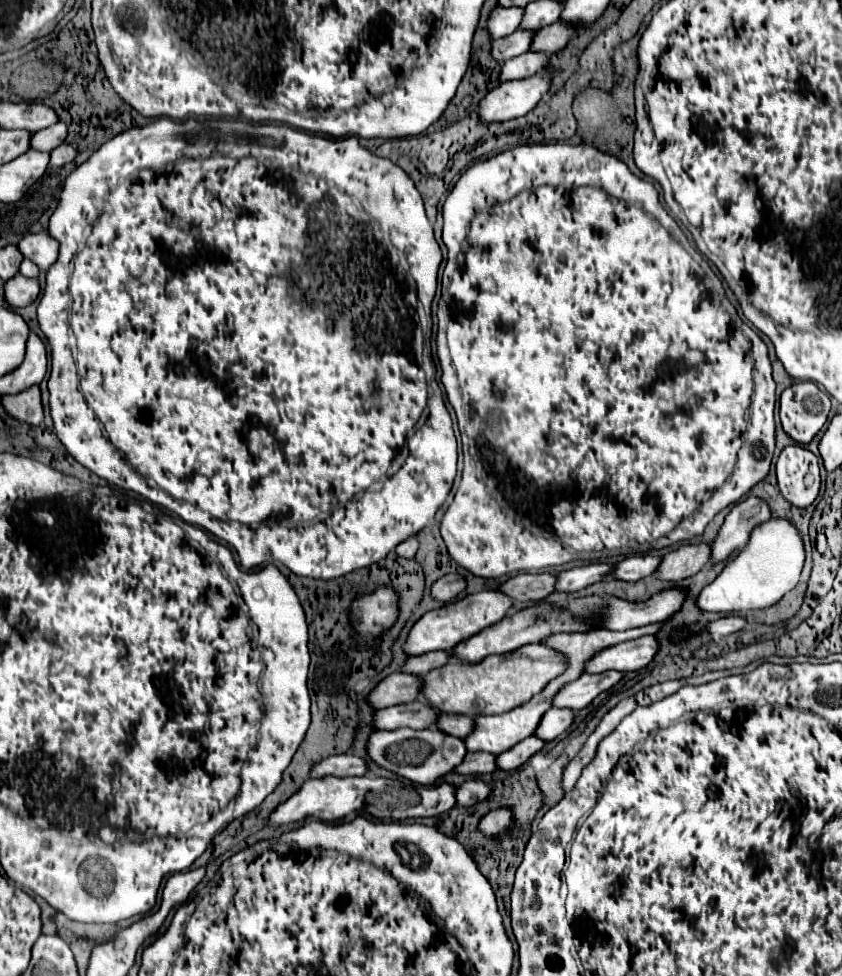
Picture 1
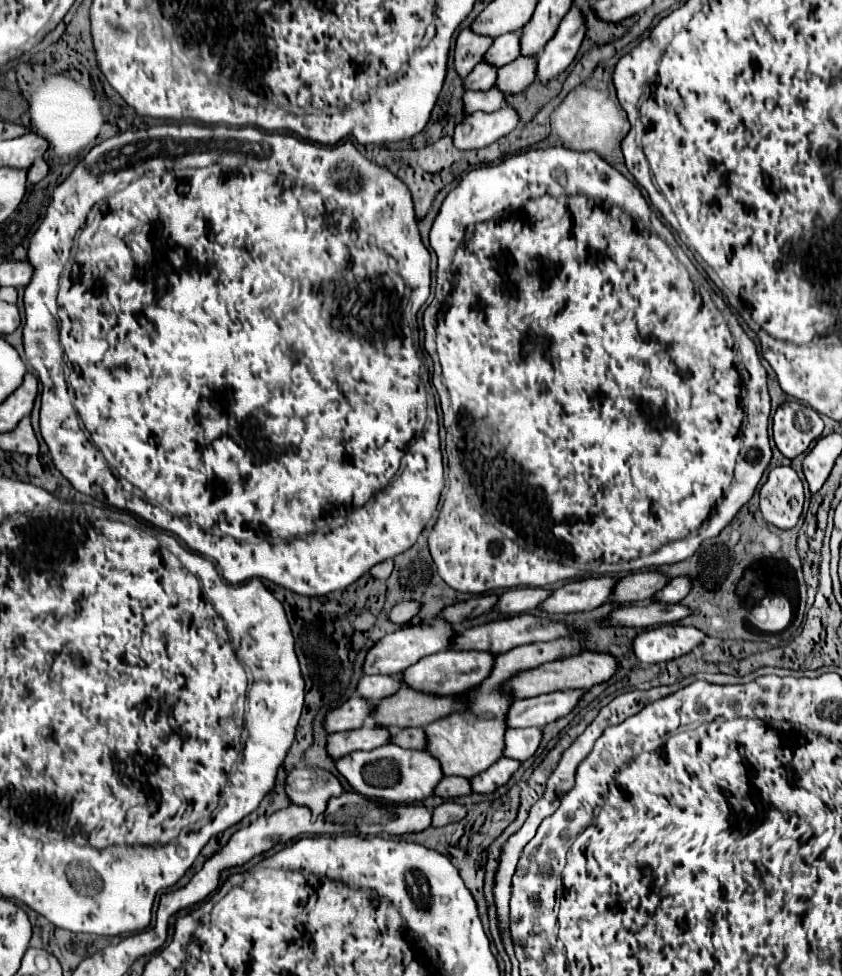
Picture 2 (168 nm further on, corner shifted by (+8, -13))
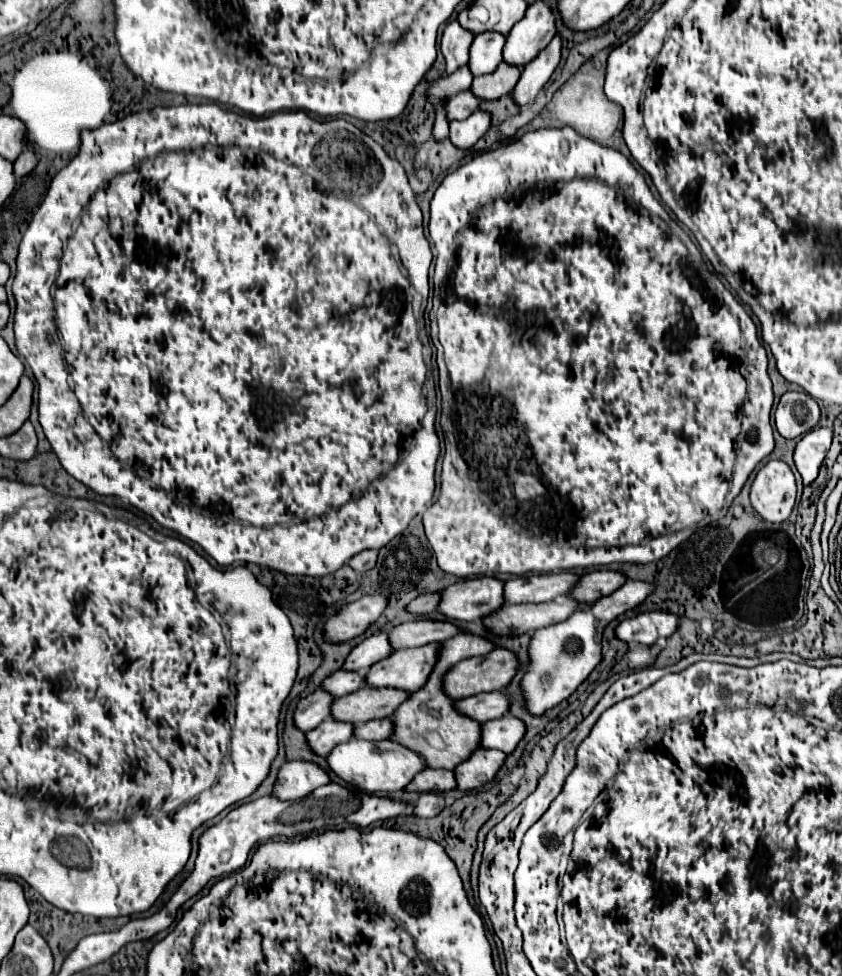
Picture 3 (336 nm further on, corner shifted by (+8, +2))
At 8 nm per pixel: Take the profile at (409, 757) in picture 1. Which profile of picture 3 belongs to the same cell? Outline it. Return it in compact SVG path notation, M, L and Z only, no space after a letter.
M346 741L338 745L328 757L328 767L334 775L338 775L342 781L366 791L366 793L378 793L378 791L398 791L404 789L418 771L422 771L422 761L418 761L416 753L410 753L410 749L402 745L394 745L394 741Z

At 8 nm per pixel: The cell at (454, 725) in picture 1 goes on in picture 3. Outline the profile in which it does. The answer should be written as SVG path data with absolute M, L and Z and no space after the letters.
M374 719L354 727L354 739L364 739L364 741L382 741L388 739L390 733L392 733L390 719Z

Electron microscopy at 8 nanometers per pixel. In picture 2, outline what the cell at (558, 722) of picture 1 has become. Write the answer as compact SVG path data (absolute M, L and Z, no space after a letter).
M510 728L506 732L504 756L524 762L530 756L534 756L540 742L542 742L542 730L540 728Z

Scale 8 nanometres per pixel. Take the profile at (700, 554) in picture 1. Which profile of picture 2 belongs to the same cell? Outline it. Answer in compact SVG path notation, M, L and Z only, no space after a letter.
M646 570L646 572L634 572L628 576L622 576L618 580L618 588L614 588L612 600L624 604L624 602L644 602L656 596L666 584L670 584L670 578L658 570Z

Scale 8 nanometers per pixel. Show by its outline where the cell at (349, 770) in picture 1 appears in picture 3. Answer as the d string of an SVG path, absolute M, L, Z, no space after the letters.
M288 761L278 771L272 795L276 795L280 801L294 801L298 797L306 797L306 793L326 783L330 783L330 779L318 765L306 761Z

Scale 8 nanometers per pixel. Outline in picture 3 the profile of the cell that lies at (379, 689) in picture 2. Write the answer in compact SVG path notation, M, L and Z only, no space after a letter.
M334 671L330 677L326 677L320 683L320 689L330 693L332 697L342 697L346 693L354 693L356 689L360 689L364 685L362 675L354 673L354 671Z

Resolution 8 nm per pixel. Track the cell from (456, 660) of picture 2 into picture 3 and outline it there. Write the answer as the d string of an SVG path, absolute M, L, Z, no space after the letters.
M438 643L416 649L402 649L374 663L366 671L364 681L368 687L374 689L392 687L402 689L406 693L414 693L414 689L420 689L426 683L426 677L434 667L436 655L438 655Z

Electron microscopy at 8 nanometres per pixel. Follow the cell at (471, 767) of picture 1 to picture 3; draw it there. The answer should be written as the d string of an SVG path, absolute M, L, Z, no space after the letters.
M422 769L408 785L404 791L418 791L418 793L442 793L442 791L450 791L454 789L456 781L454 781L454 773L452 771L444 771L444 769Z

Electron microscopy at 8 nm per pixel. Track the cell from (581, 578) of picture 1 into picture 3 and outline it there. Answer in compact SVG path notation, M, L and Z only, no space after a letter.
M476 577L454 583L440 591L438 611L448 621L476 621L502 607L502 581Z

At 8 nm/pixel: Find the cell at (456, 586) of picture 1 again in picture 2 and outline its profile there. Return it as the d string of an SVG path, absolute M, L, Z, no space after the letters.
M404 600L394 606L394 610L390 612L390 618L392 618L392 622L408 624L414 616L418 616L420 610L422 610L422 604L418 604L418 600Z

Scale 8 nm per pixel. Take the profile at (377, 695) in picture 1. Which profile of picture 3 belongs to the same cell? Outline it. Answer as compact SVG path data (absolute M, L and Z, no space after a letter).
M320 689L314 691L312 695L300 699L296 705L296 711L294 711L294 725L302 733L318 727L324 719L330 717L330 709L326 709L326 705L330 705L330 701L334 701L334 697L320 693Z

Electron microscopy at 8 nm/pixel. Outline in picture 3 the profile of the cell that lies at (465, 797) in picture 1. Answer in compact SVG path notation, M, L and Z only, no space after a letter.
M422 793L420 799L414 803L412 813L418 817L434 817L444 809L444 797L434 793Z

